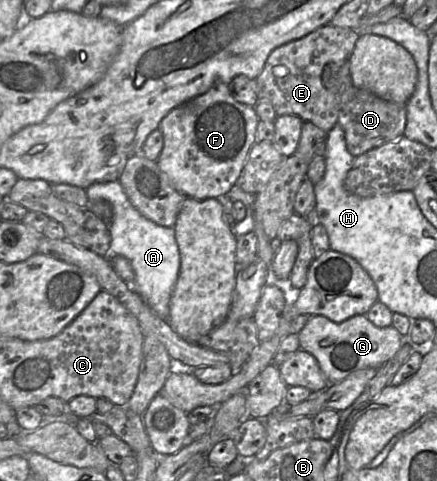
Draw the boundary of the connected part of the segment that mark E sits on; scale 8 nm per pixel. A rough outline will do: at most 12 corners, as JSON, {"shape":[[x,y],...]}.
{"shape":[[331,24],[274,49],[258,99],[329,132],[338,121],[323,85],[359,39]]}

